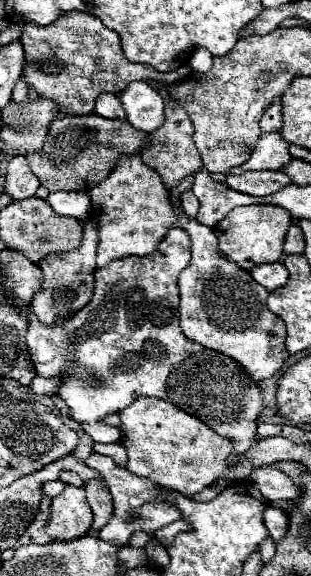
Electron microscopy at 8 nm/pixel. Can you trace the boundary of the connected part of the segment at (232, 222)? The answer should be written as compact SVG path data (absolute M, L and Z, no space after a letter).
M268 204L240 206L230 211L230 214L214 228L214 234L218 238L220 250L230 260L234 260L244 270L252 270L258 264L278 262L282 258L282 244L290 224L292 216L288 214L288 210L280 206Z

